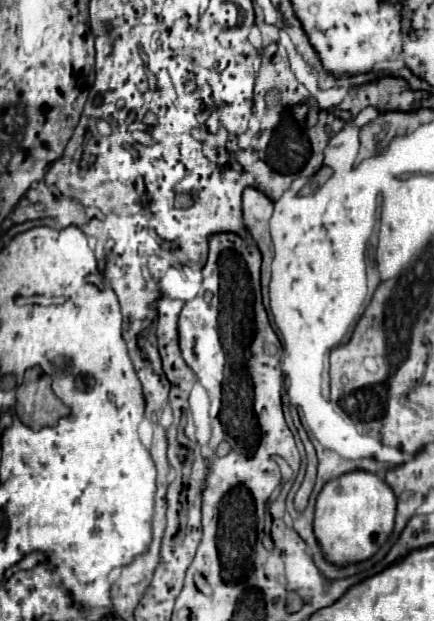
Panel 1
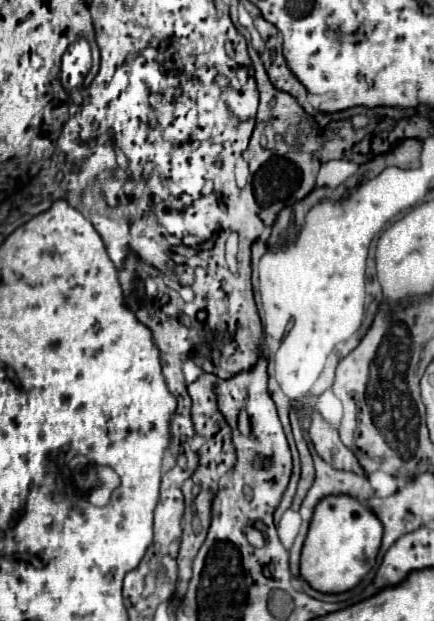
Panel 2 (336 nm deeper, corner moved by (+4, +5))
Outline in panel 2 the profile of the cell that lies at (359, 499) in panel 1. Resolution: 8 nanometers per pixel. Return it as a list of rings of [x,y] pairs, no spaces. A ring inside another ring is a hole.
[[[328,496],[328,500],[320,500],[312,516],[302,548],[300,574],[314,590],[320,592],[350,590],[374,566],[380,540],[382,524],[366,502],[360,504],[360,500],[352,500],[352,496]]]

